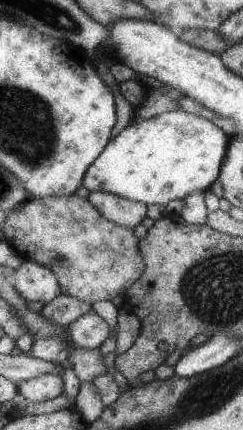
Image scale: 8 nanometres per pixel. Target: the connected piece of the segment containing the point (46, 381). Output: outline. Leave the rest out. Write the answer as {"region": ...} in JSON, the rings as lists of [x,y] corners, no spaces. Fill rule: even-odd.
{"region":[[[53,373],[39,375],[16,384],[18,395],[31,403],[43,403],[61,395],[64,386],[62,375],[53,375]]]}

